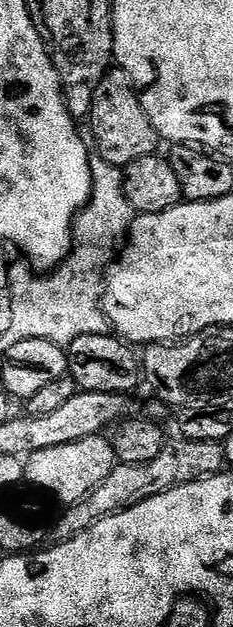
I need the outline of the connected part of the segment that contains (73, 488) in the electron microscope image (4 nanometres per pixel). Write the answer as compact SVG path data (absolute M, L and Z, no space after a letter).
M95 434L70 444L58 444L58 448L42 448L42 452L27 455L24 462L24 476L27 485L37 486L48 494L53 494L63 504L80 502L117 465L111 441L104 434Z

